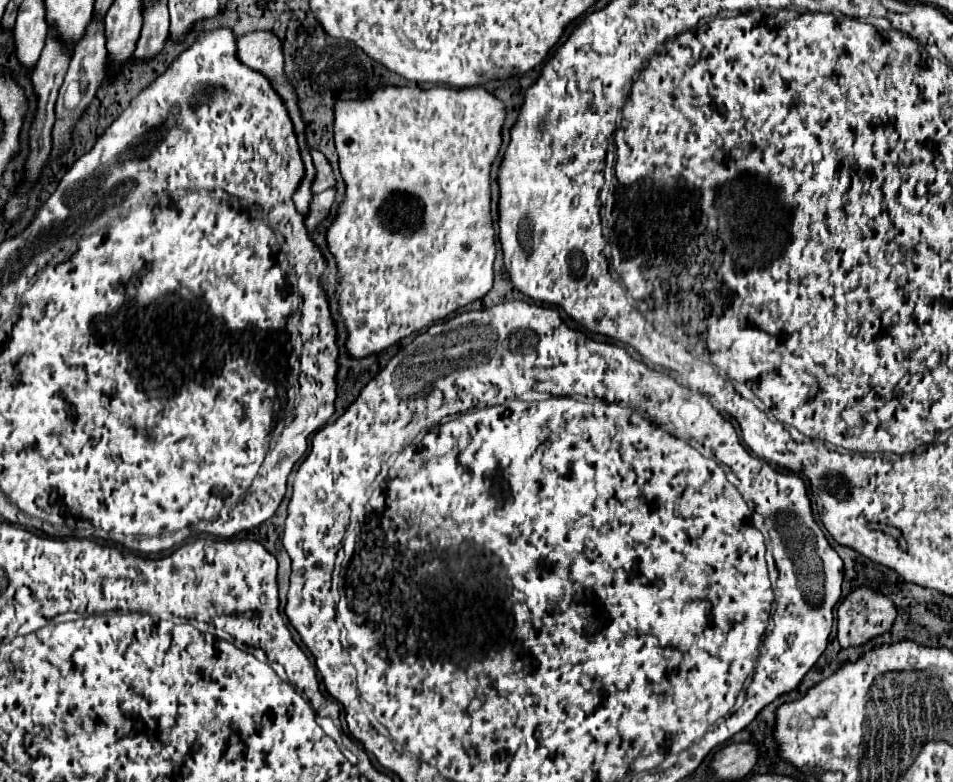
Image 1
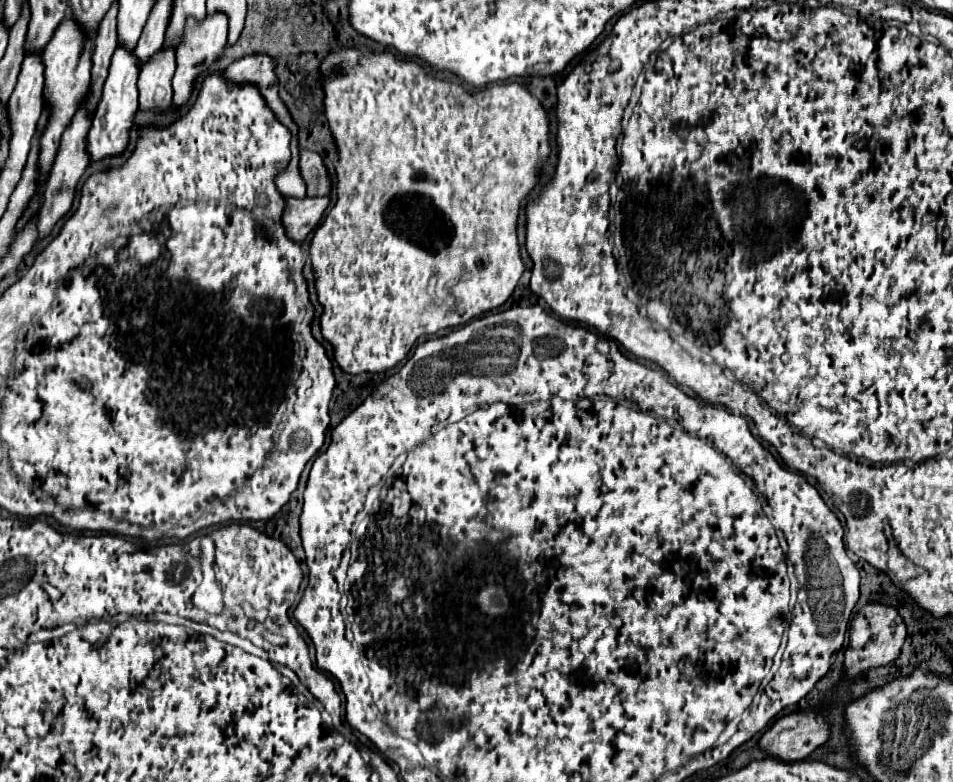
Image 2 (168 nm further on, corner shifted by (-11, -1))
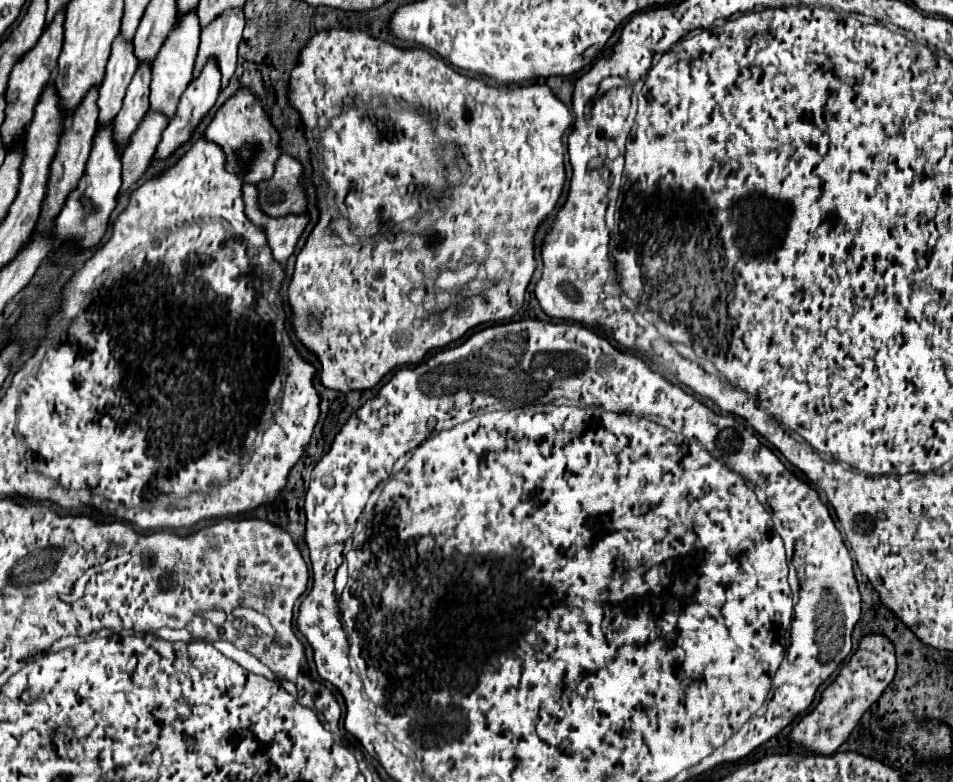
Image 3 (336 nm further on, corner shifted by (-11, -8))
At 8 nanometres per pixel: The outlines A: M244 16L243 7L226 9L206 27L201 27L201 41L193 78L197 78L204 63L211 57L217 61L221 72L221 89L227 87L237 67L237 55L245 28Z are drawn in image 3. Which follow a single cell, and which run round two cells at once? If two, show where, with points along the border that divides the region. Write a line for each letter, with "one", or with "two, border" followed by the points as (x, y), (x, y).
A: one

